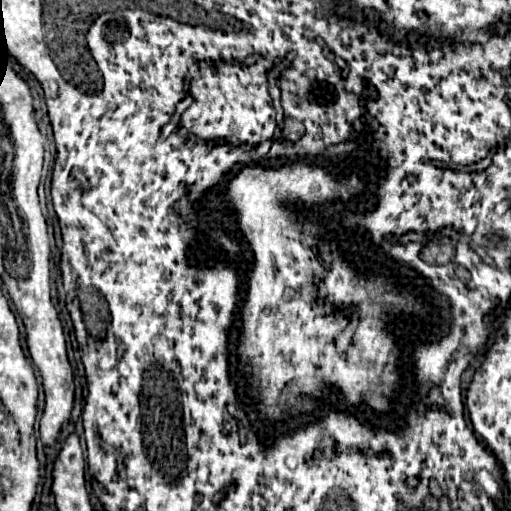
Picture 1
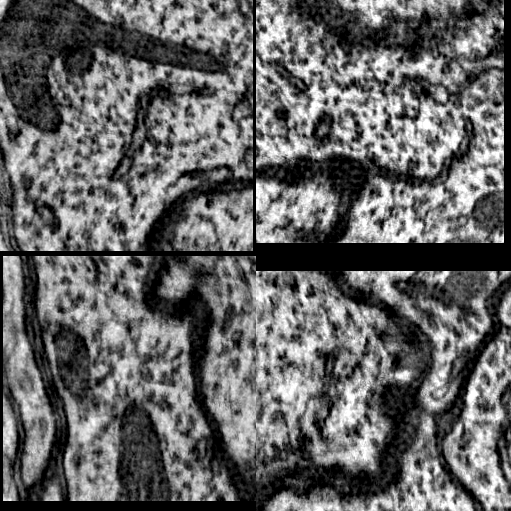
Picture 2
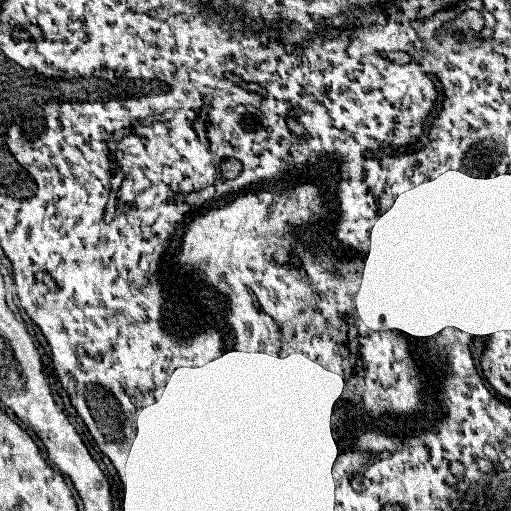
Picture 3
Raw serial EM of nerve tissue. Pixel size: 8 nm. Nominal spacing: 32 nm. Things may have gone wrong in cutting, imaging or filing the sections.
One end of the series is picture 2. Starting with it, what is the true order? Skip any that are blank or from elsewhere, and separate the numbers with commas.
2, 3, 1

